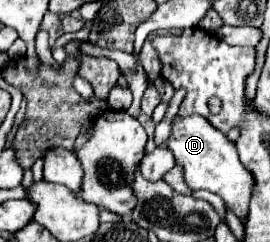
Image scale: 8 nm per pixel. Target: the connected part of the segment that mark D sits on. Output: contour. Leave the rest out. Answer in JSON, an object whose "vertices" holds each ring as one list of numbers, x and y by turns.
{"vertices":[[174,117,172,121,172,133,166,141,166,147,174,153,176,163,184,171,184,183,196,191,196,189,208,189,224,199,224,203,242,219,248,217,248,203,254,187,252,173,240,163,236,145,218,129,214,129,204,117,196,121,198,117]]}

